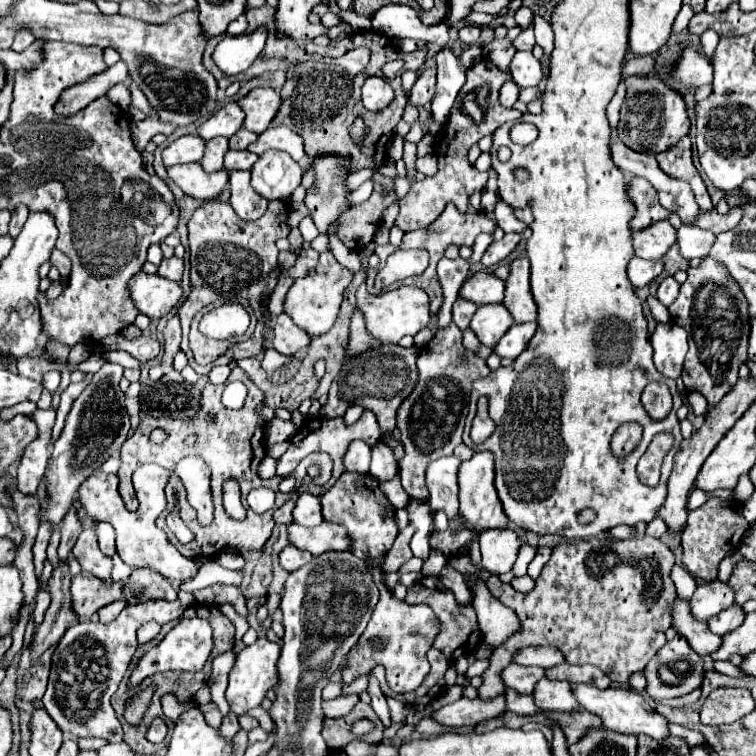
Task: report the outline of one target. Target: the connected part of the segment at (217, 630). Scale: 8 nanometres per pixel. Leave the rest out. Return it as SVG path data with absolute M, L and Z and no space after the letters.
M197 606L195 608L197 616L207 618L211 628L213 628L213 650L211 650L211 660L227 650L231 650L233 646L233 638L235 638L235 626L231 624L231 620L227 620L217 606Z

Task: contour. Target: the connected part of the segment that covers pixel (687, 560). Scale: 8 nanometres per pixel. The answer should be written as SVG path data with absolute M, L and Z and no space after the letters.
M709 500L697 510L689 512L687 526L681 534L681 546L683 546L683 564L687 570L703 580L713 580L717 574L719 562L737 548L743 534L751 528L751 524L743 518L743 504L737 500Z

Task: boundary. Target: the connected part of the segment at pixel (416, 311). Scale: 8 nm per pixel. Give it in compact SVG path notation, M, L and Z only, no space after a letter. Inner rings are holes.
M366 280L357 288L356 293L357 306L359 310L365 314L365 322L367 322L367 330L373 338L381 340L381 342L391 342L397 344L405 334L417 334L421 328L427 328L433 320L431 312L429 312L429 296L425 290L417 288L417 286L401 286L397 290L373 296L366 290Z

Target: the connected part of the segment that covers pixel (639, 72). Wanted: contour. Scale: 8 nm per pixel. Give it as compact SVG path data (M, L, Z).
M633 56L623 66L623 78L627 76L647 76L655 70L655 60L651 56Z

